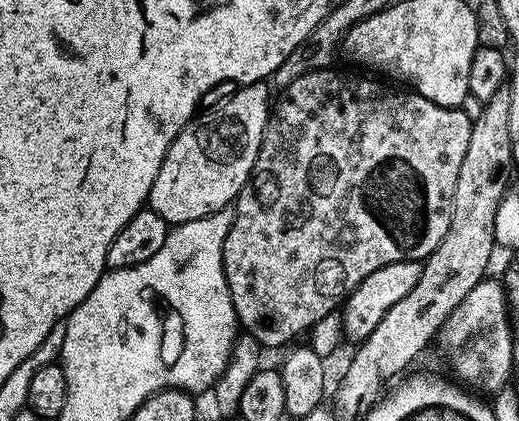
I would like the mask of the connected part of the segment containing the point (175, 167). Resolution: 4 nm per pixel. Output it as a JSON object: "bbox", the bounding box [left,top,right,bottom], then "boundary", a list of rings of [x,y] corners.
{"bbox":[149,82,272,224],"boundary":[[[247,82],[239,85],[227,102],[211,110],[203,109],[191,118],[176,140],[172,140],[160,172],[152,180],[149,209],[156,211],[167,224],[200,220],[212,212],[227,209],[250,181],[254,170],[272,109],[269,89],[266,82]]]}

